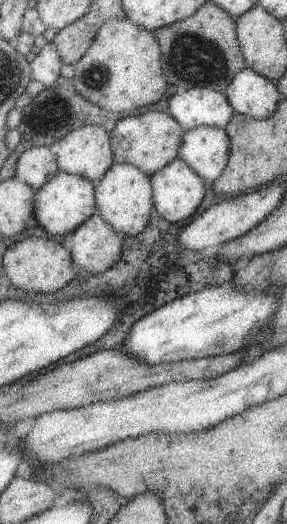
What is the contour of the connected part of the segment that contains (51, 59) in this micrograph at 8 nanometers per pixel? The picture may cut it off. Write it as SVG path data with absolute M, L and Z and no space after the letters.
M47 43L32 58L32 77L44 86L53 86L61 77L61 70L65 63L57 45Z

